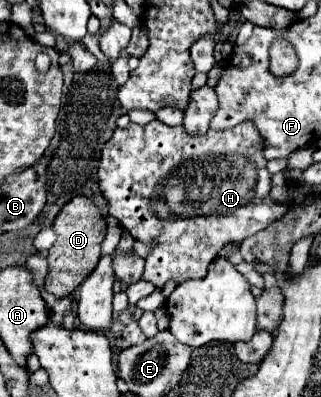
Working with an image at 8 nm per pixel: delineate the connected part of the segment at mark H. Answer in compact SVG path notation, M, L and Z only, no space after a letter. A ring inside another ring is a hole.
M159 120L145 126L131 122L127 128L113 132L101 152L99 188L109 200L111 216L149 248L143 280L153 282L157 288L163 288L169 280L177 284L189 278L199 280L225 244L241 242L277 220L277 202L269 196L269 172L265 166L253 170L253 160L263 160L263 136L255 130L253 122L241 122L221 132L209 130L201 136L191 136L183 126L171 128Z

